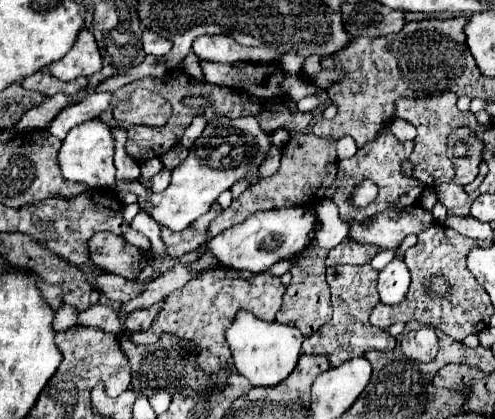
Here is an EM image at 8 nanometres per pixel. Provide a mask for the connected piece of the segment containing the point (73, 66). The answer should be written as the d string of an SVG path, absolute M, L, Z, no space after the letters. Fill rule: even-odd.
M82 30L70 52L56 64L50 64L48 70L60 80L76 80L78 76L92 76L100 72L100 66L102 56L98 52L96 40L88 30Z

